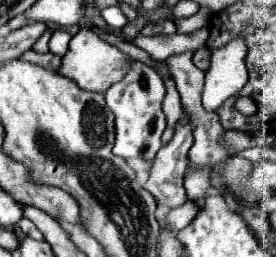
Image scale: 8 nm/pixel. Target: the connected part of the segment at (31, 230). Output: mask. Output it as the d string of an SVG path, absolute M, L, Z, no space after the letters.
M21 218L21 222L19 222L17 226L23 230L25 236L29 236L29 238L33 238L33 240L43 240L43 234L37 230L37 226L35 226L31 220Z

